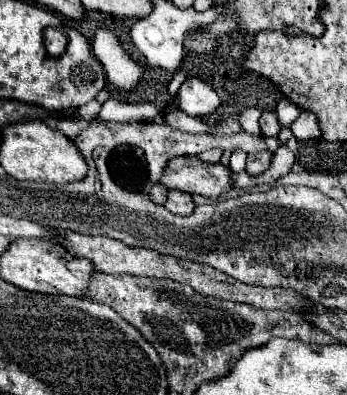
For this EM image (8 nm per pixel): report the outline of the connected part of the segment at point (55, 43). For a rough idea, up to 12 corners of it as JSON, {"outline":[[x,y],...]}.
{"outline":[[64,31],[44,33],[48,53],[58,57],[68,43]]}

